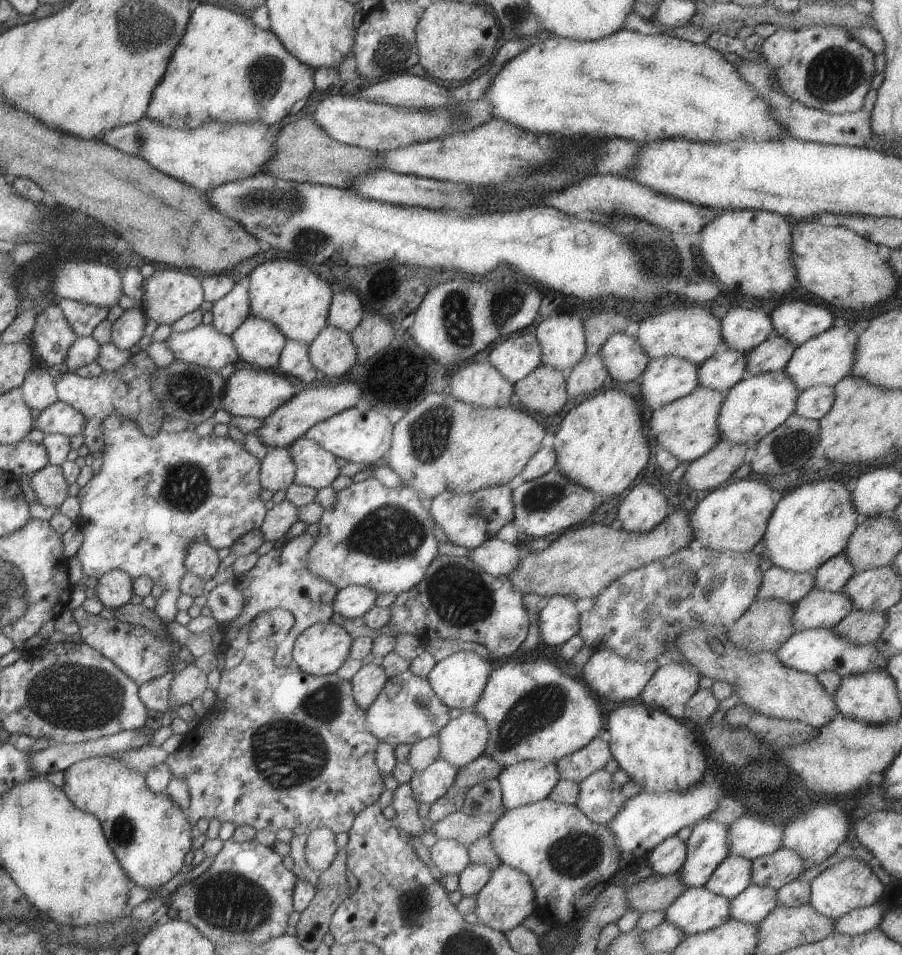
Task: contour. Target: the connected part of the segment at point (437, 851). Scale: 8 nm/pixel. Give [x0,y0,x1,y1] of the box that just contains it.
[429,839,471,877]

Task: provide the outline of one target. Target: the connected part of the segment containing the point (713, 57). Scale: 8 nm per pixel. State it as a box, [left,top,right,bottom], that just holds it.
[485,28,790,143]

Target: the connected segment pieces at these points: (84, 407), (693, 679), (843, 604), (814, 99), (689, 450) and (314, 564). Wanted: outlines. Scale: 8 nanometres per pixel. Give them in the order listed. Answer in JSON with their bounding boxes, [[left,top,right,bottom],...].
[[55,349,168,454],[637,660,702,711],[791,587,852,633],[760,25,876,114],[648,385,728,463],[307,477,439,596]]

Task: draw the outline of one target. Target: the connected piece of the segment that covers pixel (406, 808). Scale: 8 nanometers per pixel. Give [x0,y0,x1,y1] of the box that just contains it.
[392,783,427,838]

